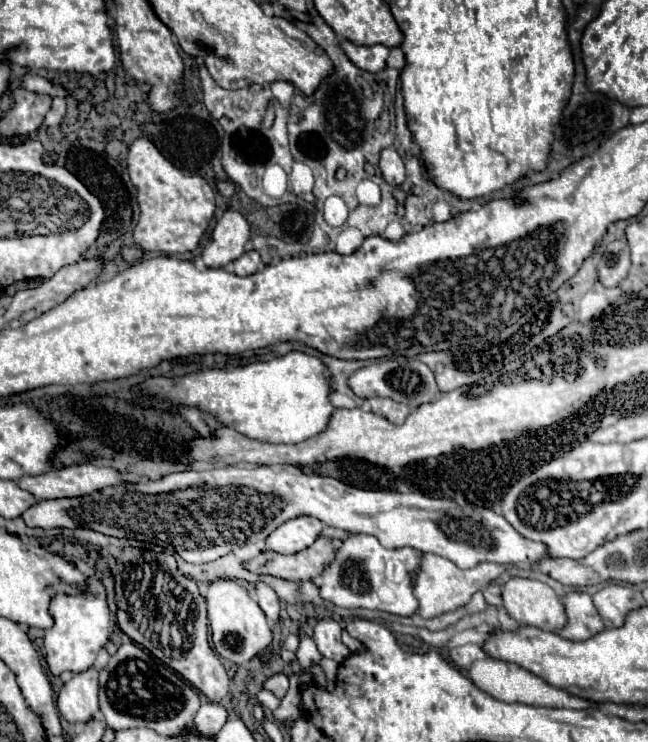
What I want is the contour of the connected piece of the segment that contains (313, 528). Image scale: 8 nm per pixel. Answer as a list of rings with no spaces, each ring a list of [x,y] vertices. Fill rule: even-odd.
[[[299,516],[281,524],[267,538],[267,548],[279,554],[297,554],[309,548],[321,534],[325,524],[313,516]]]

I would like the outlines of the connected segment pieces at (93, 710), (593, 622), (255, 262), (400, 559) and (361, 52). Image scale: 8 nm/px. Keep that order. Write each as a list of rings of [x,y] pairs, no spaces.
[[[89,668],[65,682],[57,694],[57,708],[67,722],[87,722],[97,716],[97,670]]]
[[[567,592],[563,606],[567,614],[567,624],[559,630],[563,638],[591,638],[597,630],[605,628],[587,592]]]
[[[251,250],[251,252],[245,252],[243,256],[239,256],[235,262],[233,262],[233,272],[237,276],[251,276],[255,274],[257,270],[261,268],[261,256]]]
[[[351,534],[343,540],[333,564],[323,572],[321,596],[341,608],[369,608],[383,610],[399,616],[411,616],[417,612],[417,600],[413,596],[413,576],[421,564],[421,552],[415,548],[389,550],[379,544],[375,536]]]
[[[343,42],[341,44],[343,50],[347,52],[349,60],[367,72],[381,72],[385,68],[385,60],[389,56],[387,48],[383,44],[375,44],[375,46],[357,46],[353,42]]]

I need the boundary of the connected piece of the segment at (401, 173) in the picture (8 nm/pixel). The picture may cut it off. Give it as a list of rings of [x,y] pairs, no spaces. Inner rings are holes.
[[[387,148],[381,152],[379,170],[383,174],[383,180],[391,186],[401,186],[405,182],[405,166],[395,148]]]

